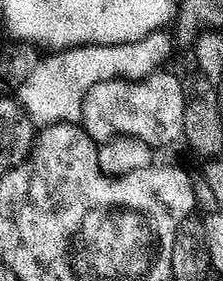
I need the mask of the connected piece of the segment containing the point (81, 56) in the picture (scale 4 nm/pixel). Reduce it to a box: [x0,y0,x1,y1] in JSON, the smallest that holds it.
[16,31,174,126]

